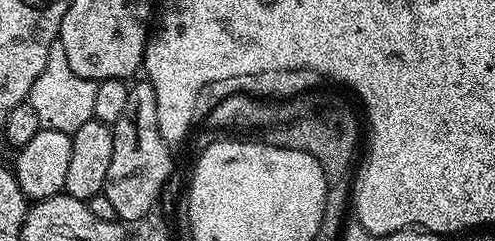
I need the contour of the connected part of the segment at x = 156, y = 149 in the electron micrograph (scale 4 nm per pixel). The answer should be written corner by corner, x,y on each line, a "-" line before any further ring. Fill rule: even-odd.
148,80
130,83
129,100
121,120
111,127
113,132
113,160
105,175
102,194
113,204
116,219
124,224
141,221
159,205
159,197
171,178
172,147
161,136
157,122
157,94

